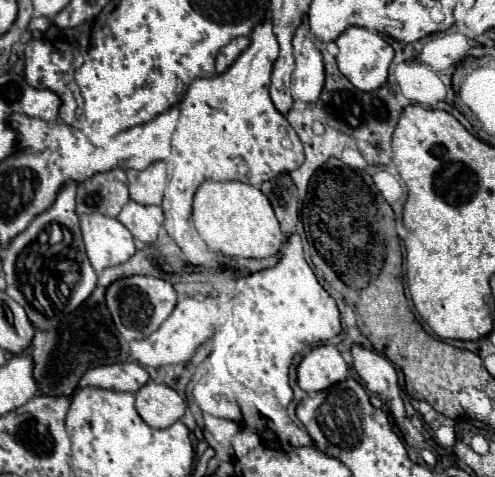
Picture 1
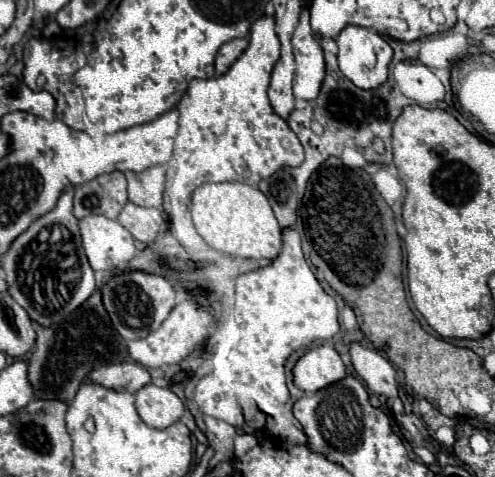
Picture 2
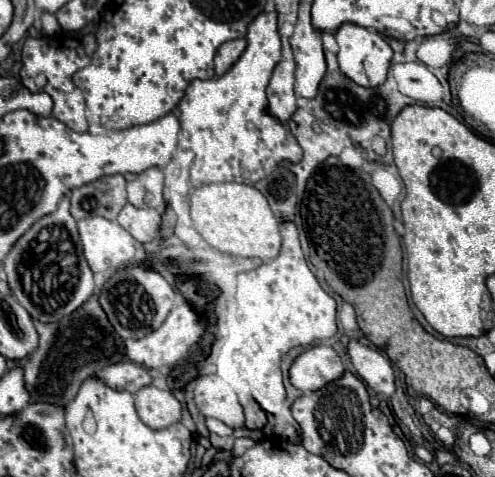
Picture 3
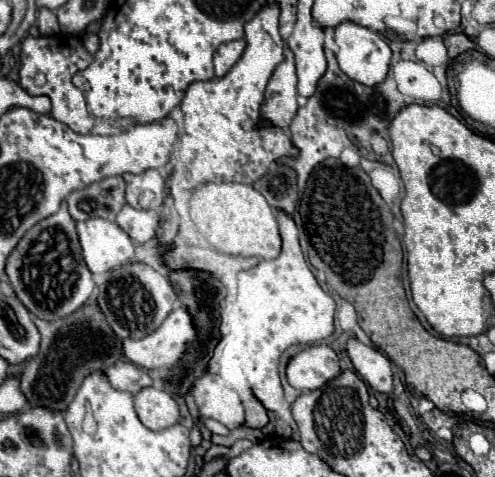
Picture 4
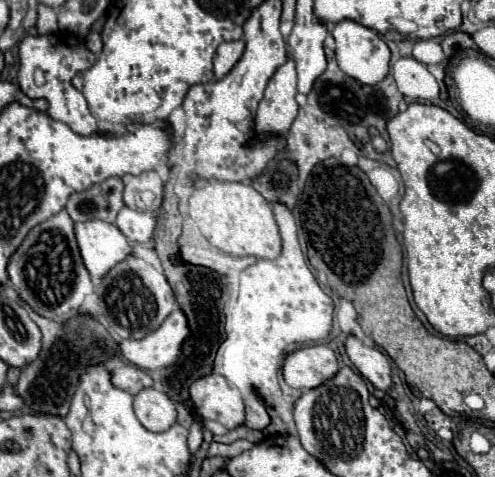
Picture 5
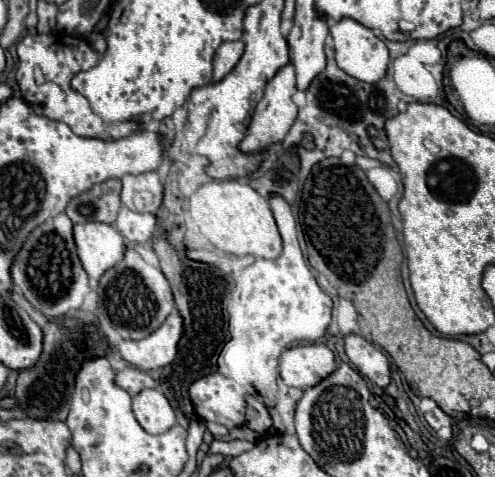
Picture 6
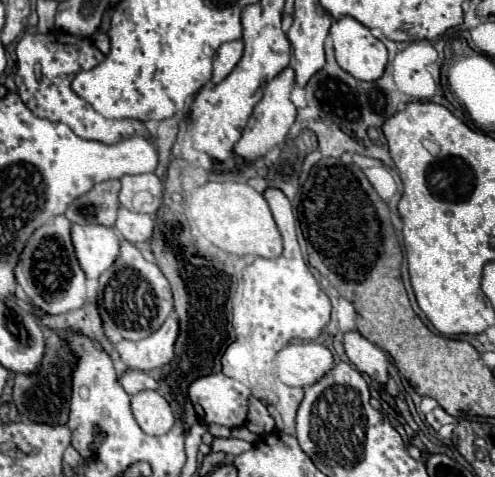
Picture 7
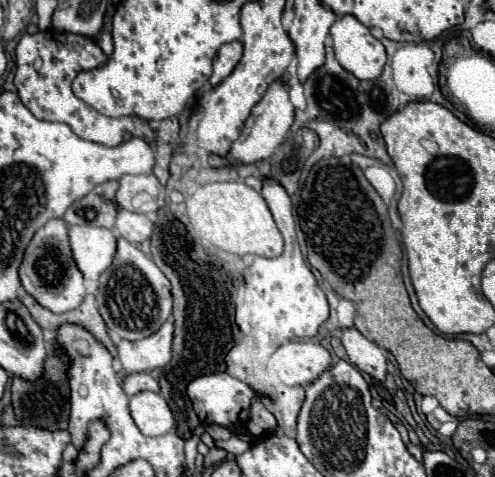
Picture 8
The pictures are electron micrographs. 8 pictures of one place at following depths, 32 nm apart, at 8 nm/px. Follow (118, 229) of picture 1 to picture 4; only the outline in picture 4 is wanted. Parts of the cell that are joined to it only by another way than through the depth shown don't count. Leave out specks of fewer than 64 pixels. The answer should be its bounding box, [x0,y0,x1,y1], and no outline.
[78,218,134,274]

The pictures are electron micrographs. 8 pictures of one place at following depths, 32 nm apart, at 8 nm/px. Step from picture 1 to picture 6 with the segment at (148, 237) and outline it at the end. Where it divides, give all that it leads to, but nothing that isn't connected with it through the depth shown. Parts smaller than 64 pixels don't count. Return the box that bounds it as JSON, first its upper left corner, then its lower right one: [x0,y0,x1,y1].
[114,208,156,244]

